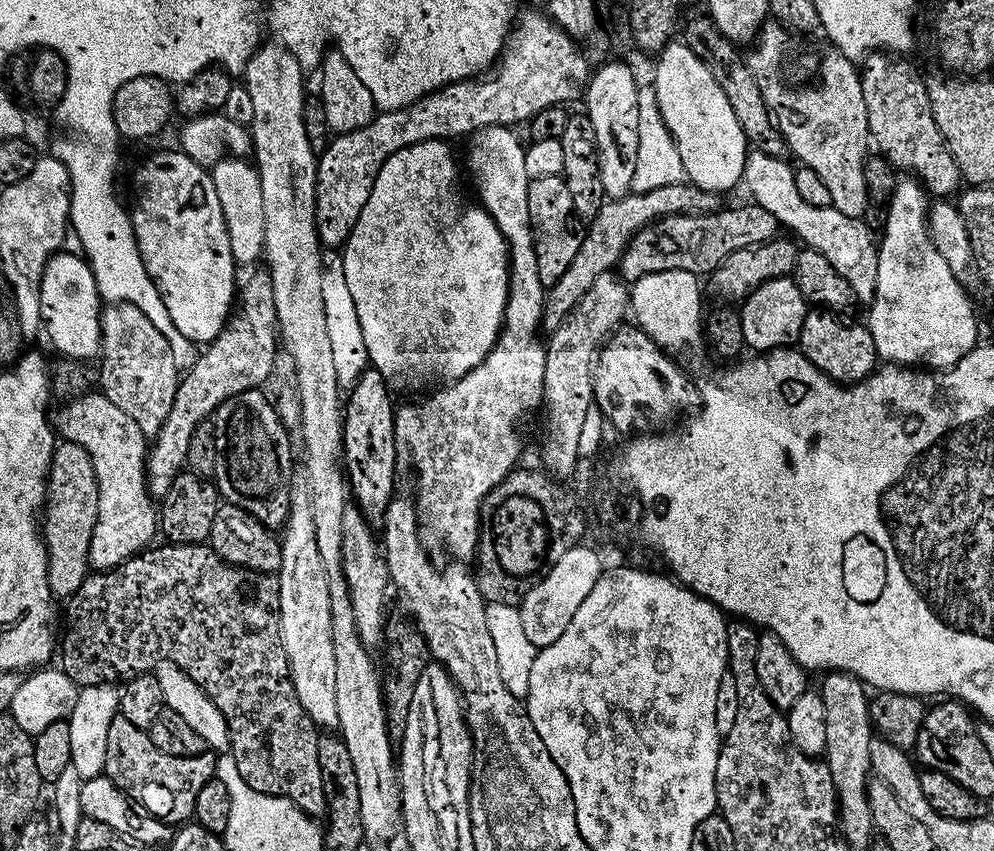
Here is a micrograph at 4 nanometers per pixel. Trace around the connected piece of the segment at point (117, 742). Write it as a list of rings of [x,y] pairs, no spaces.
[[[117,715],[110,722],[110,728],[106,730],[106,762],[104,763],[103,775],[107,776],[108,779],[115,782],[116,785],[120,787],[120,791],[125,792],[131,800],[135,800],[144,809],[150,813],[151,816],[157,816],[159,820],[163,820],[165,824],[169,826],[179,825],[181,822],[188,822],[193,819],[196,815],[196,799],[198,798],[198,790],[202,790],[202,786],[206,786],[206,782],[213,779],[214,773],[216,771],[216,756],[213,755],[211,751],[203,752],[197,756],[171,756],[166,754],[162,750],[158,750],[158,746],[154,746],[154,742],[148,737],[147,731],[145,729],[134,726],[134,722],[129,722],[125,716]]]

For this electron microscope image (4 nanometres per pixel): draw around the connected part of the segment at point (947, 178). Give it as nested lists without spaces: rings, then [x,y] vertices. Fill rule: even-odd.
[[[879,51],[863,61],[860,81],[862,98],[866,98],[868,131],[875,147],[876,144],[880,147],[879,155],[889,160],[893,168],[905,168],[908,171],[905,173],[919,180],[933,197],[952,198],[962,188],[960,171],[938,130],[938,122],[934,122],[925,77],[920,77],[919,70],[904,60],[907,59],[893,58]]]

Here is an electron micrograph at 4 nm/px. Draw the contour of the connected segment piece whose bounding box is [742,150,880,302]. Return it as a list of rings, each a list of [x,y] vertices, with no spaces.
[[[766,150],[749,151],[748,160],[744,163],[743,183],[748,183],[752,191],[751,199],[760,204],[774,218],[787,229],[801,245],[818,250],[830,261],[830,266],[846,278],[852,287],[852,295],[857,301],[871,302],[876,297],[876,283],[878,282],[878,251],[877,241],[872,240],[872,232],[864,225],[863,219],[855,220],[842,214],[836,208],[819,208],[810,206],[810,202],[798,194],[794,186],[796,173],[793,165],[788,165],[784,158],[771,156]]]

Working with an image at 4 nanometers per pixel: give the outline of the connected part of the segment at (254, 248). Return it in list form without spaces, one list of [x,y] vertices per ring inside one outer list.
[[[244,158],[220,160],[210,171],[218,202],[222,205],[222,218],[226,218],[226,230],[230,234],[230,254],[237,265],[252,264],[256,259],[261,259],[266,238],[266,214],[262,210],[260,175]]]

